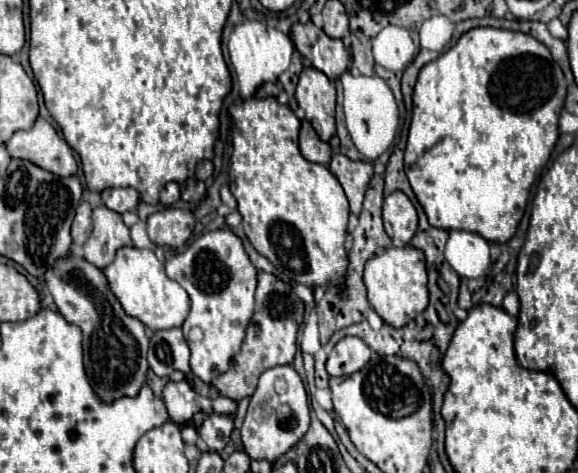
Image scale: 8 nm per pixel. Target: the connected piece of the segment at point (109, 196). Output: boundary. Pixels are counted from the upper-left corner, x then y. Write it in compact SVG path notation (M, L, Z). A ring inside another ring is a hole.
M120 187L120 189L106 189L102 191L102 203L116 211L116 213L126 213L126 211L136 211L140 201L140 195L132 187Z

